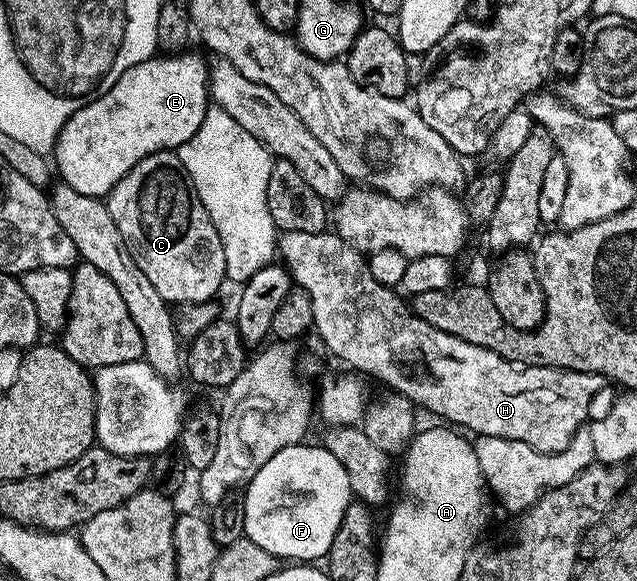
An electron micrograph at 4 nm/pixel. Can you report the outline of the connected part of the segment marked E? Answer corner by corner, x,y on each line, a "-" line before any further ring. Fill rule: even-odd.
169,53
166,59
154,57
127,69
106,95
66,121
51,152
60,182
71,185
75,193
101,199
148,155
173,151
195,137
211,106
210,64
187,54

